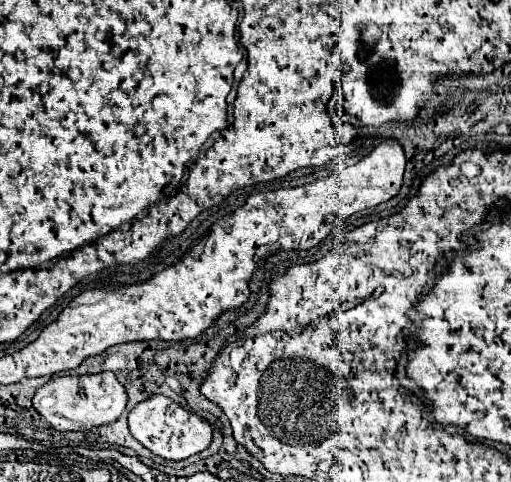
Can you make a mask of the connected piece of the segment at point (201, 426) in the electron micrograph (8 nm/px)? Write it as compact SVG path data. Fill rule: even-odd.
M163 394L149 396L147 400L139 402L131 410L129 430L135 440L139 440L147 450L151 450L153 454L157 454L165 460L185 460L197 452L209 448L209 444L213 440L213 426L205 418L181 408L177 402L173 402L171 398L167 398Z

